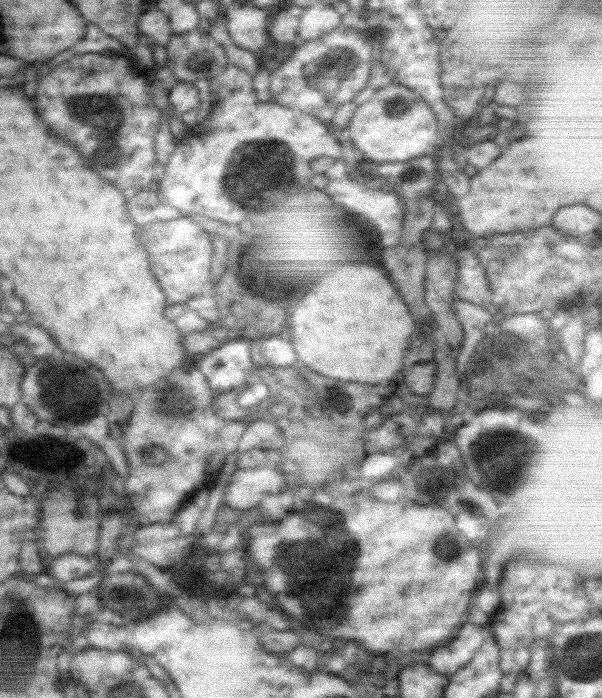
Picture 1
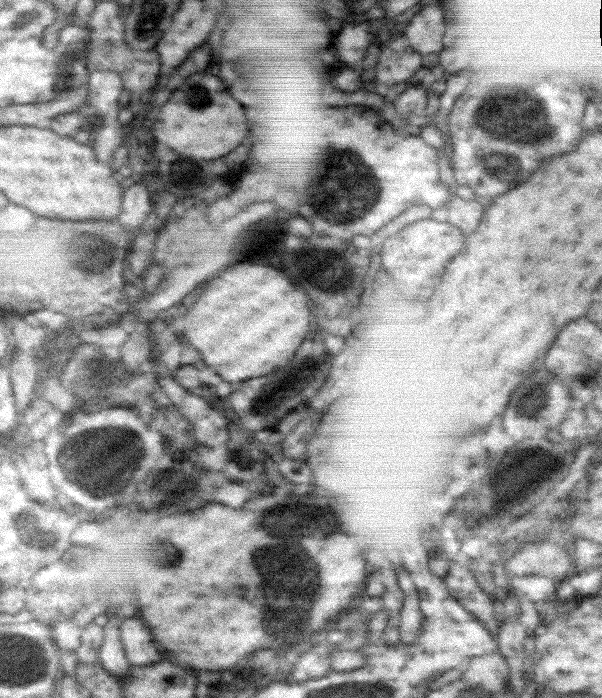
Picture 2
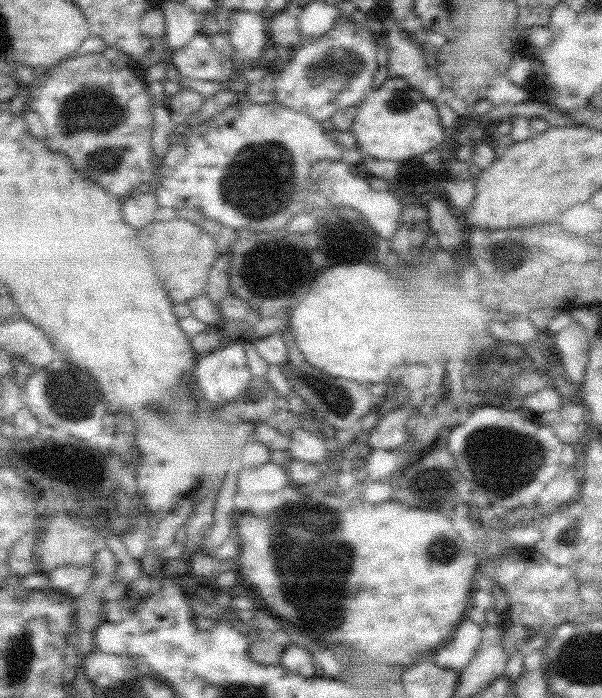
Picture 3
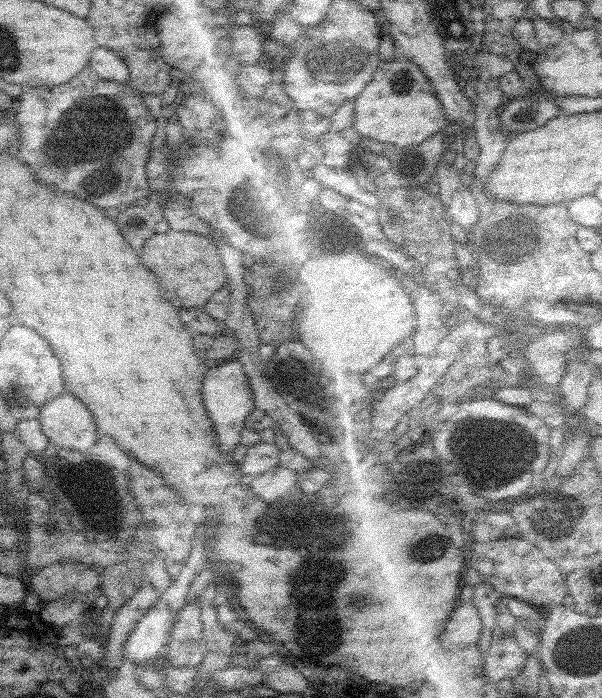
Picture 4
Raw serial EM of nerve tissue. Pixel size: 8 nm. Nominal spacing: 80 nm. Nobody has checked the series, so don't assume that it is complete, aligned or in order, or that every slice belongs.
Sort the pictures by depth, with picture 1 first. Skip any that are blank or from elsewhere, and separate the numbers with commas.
1, 3, 2, 4

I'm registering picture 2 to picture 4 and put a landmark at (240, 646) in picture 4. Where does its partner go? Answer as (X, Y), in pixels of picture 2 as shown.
(365, 636)

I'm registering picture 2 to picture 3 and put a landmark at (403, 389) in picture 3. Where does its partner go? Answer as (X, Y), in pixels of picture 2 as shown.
(198, 389)

